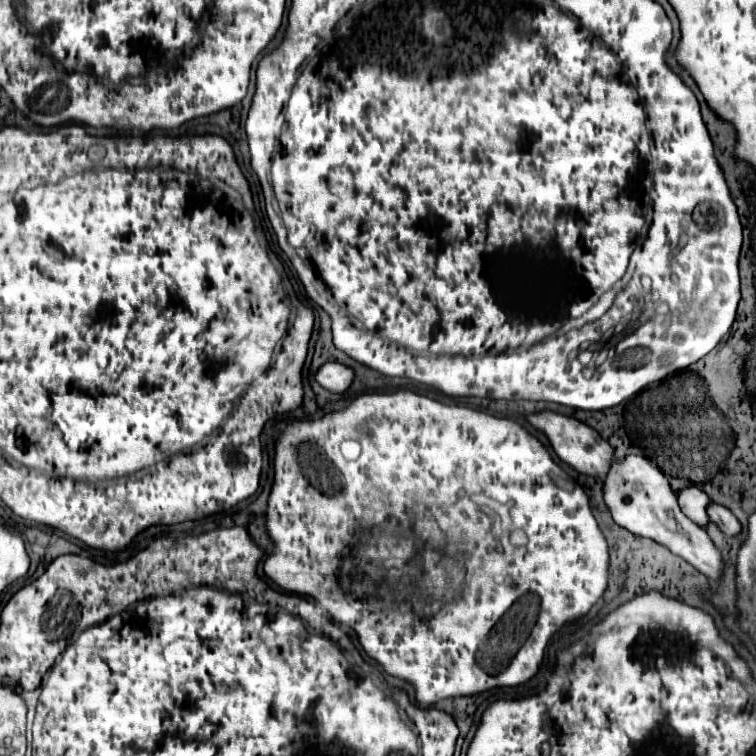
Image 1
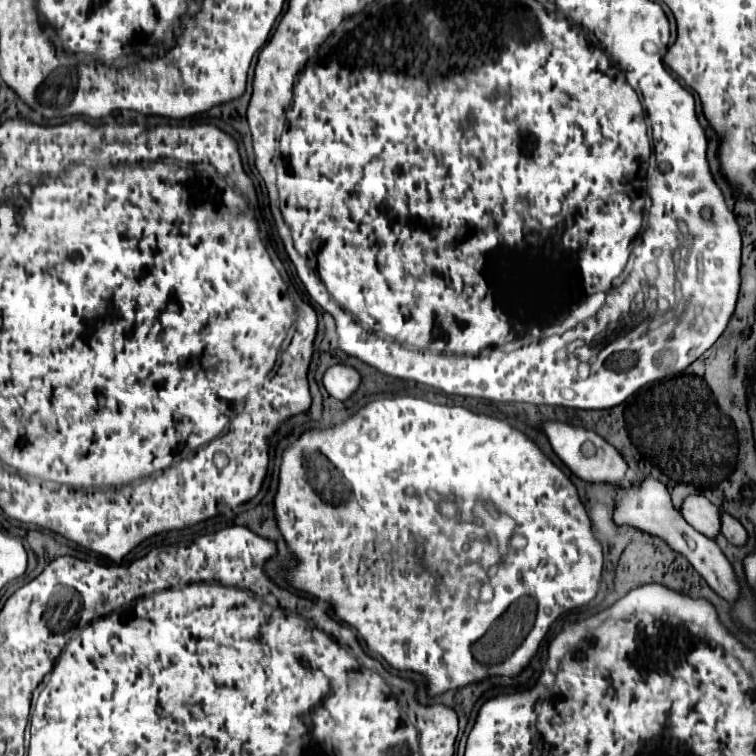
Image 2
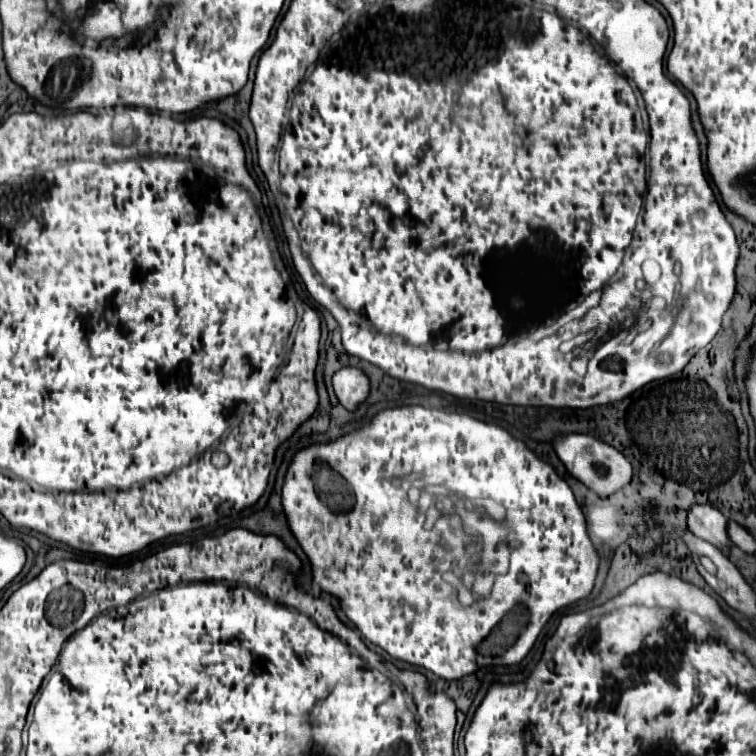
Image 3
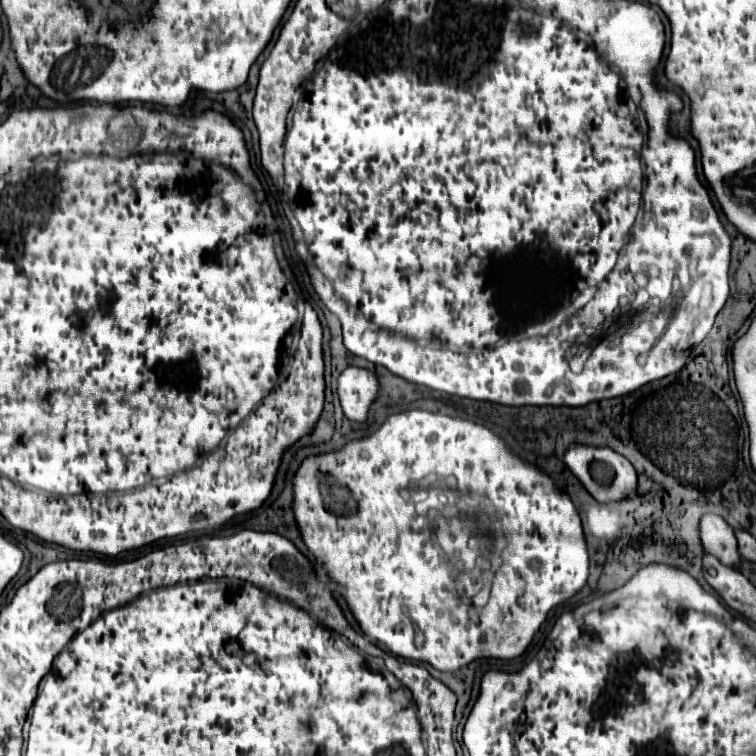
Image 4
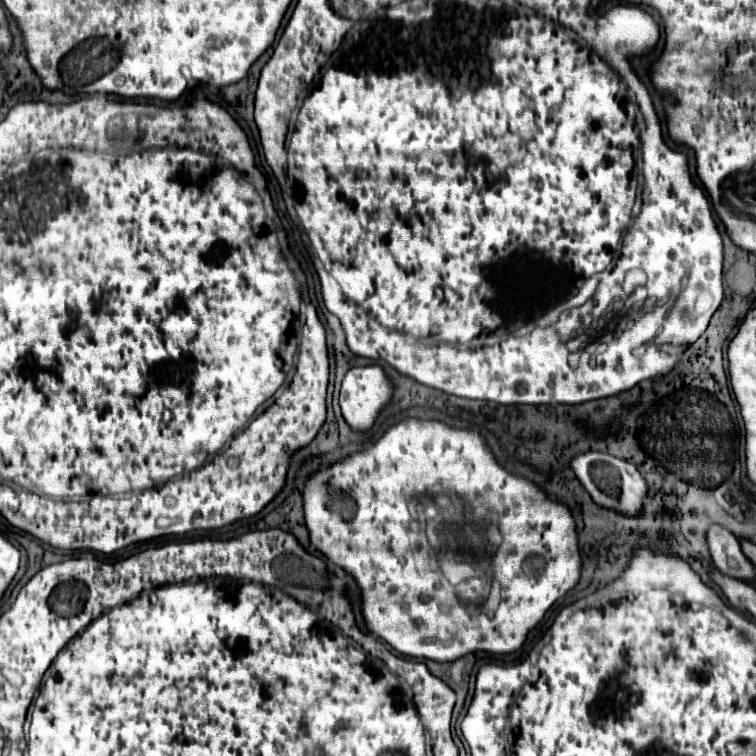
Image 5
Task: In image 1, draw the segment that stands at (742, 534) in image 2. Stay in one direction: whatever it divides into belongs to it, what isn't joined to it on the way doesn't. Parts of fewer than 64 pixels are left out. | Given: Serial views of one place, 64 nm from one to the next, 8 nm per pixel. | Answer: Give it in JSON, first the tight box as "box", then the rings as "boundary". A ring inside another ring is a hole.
{"box":[708,502,742,536],"boundary":[[[710,502],[710,504],[708,504],[708,516],[710,516],[710,520],[712,520],[726,536],[736,536],[736,534],[740,534],[740,530],[742,530],[742,526],[740,526],[740,522],[736,520],[736,516],[734,516],[728,508],[724,508],[724,506],[716,504],[716,502]]]}

